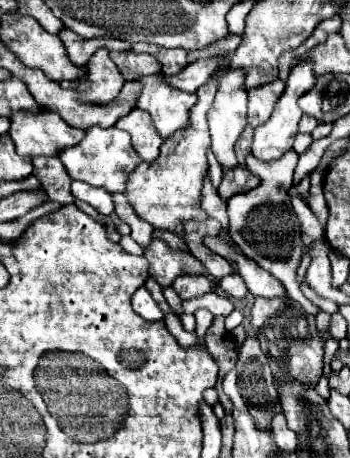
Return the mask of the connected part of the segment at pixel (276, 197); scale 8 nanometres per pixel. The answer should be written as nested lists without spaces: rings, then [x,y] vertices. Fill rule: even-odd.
[[[289,150],[289,152],[285,152],[283,158],[279,158],[275,162],[261,162],[255,156],[247,156],[245,166],[261,178],[261,184],[249,192],[235,194],[227,202],[227,212],[229,212],[229,220],[231,220],[229,236],[247,258],[257,262],[261,268],[265,268],[277,280],[283,282],[289,298],[297,300],[307,314],[317,316],[321,310],[311,300],[307,300],[303,296],[303,292],[295,280],[295,272],[297,272],[297,266],[301,262],[303,242],[299,236],[299,220],[291,208],[291,198],[287,192],[293,184],[293,170],[297,166],[297,152]]]

